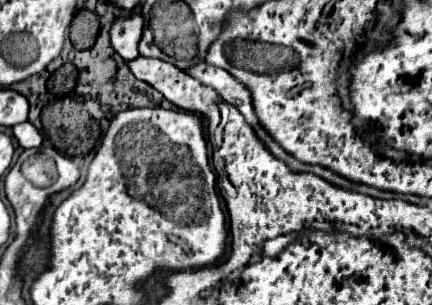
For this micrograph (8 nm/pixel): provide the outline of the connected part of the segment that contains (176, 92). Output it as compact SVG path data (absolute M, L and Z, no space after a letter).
M138 56L130 62L126 62L128 68L132 70L132 74L142 80L142 82L148 82L150 86L154 86L166 100L170 100L172 104L176 104L178 108L184 108L184 110L190 110L190 112L198 112L202 114L204 118L208 118L208 130L210 134L218 128L220 120L218 120L218 94L214 90L210 90L208 86L204 84L198 84L194 78L186 76L180 68L176 68L174 64L170 62L164 62L164 60L158 60L158 58L144 58L144 56Z

